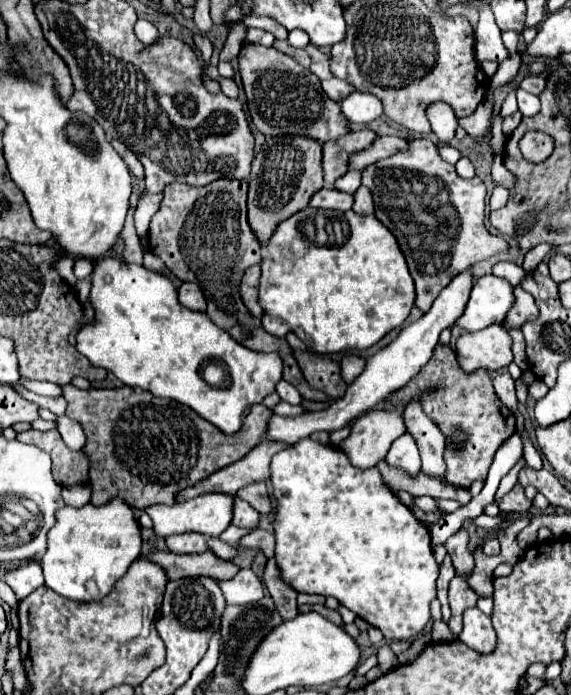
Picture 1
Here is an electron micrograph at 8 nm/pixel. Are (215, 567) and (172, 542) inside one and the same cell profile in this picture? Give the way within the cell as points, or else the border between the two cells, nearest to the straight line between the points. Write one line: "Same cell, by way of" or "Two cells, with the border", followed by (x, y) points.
Two cells, with the border (167, 549), (169, 552), (173, 552), (173, 554), (180, 555), (202, 554), (203, 552), (206, 552), (208, 549)

